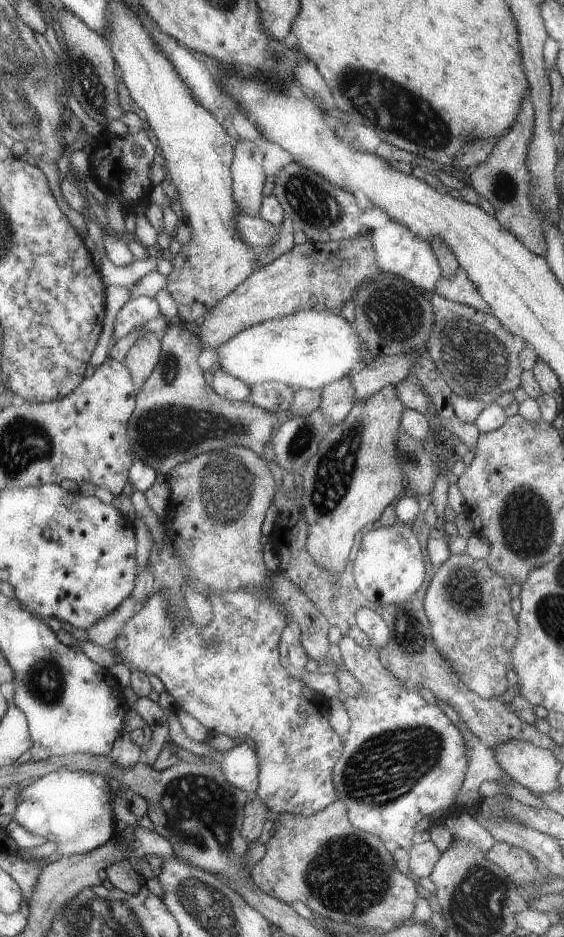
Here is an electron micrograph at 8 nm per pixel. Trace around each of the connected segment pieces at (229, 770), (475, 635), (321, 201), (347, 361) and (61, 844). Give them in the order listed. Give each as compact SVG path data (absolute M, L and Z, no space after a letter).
M245 743L234 745L222 753L223 778L242 792L251 793L258 788L257 754Z
M465 553L450 554L433 574L423 598L423 609L435 648L449 662L463 684L481 699L495 697L507 700L510 696L511 689L507 686L505 673L511 668L511 654L508 651L517 638L517 622L511 614L509 590L507 584L495 576L491 568L487 568L485 559L472 560Z
M297 162L283 166L273 177L272 195L279 202L284 216L291 219L296 229L300 230L308 241L317 244L347 240L358 234L362 226L359 219L362 210L349 191L333 186L323 176L311 172L305 166L299 168Z
M305 308L302 310L297 310L297 312L293 312L293 314L289 314L288 316L283 316L283 318L267 318L266 320L263 320L262 322L259 322L258 324L253 324L252 326L249 326L248 328L241 330L239 333L235 334L235 336L233 336L232 338L229 338L227 342L223 342L221 346L217 346L217 348L215 348L215 353L217 353L216 363L218 364L218 366L220 368L223 368L223 372L227 372L227 374L231 374L233 378L239 378L239 380L243 380L244 384L247 384L248 386L252 386L253 384L258 384L261 382L273 381L275 383L285 384L285 386L289 386L294 390L301 389L301 388L307 388L307 390L315 390L315 388L317 388L317 390L319 390L319 389L322 389L324 386L327 386L329 382L333 382L333 380L339 380L341 376L347 376L350 373L353 374L353 372L355 372L359 368L359 362L362 360L361 353L363 351L368 351L368 355L371 357L371 354L369 354L369 350L367 349L367 344L363 344L363 342L361 342L361 338L359 338L359 334L357 334L357 332L354 330L352 324L349 324L345 319L341 318L339 313L333 314L333 312L327 312L327 310L317 310L317 308Z
M61 768L20 790L20 802L8 818L31 835L55 844L51 859L81 854L107 844L116 833L109 791L105 779L97 774Z

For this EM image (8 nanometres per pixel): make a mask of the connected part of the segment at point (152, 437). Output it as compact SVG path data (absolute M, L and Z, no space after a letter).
M178 319L168 320L160 340L159 359L153 366L151 374L138 387L134 408L127 420L125 436L133 450L133 460L145 462L145 466L151 466L157 475L168 477L169 470L173 470L177 464L187 462L197 454L221 451L233 446L251 449L253 454L263 457L265 442L270 440L282 419L275 412L262 410L247 400L229 401L215 394L205 383L204 372L197 364L201 351L199 340L193 336L191 326Z

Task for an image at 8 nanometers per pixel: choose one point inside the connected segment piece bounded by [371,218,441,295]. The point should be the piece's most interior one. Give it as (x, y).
(397, 251)

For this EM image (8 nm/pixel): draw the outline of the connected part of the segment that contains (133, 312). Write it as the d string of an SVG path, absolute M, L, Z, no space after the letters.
M139 296L133 300L128 300L115 313L111 345L136 326L155 318L159 313L159 308L153 297Z

